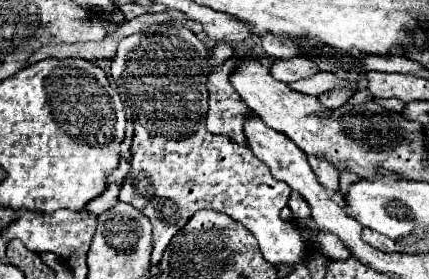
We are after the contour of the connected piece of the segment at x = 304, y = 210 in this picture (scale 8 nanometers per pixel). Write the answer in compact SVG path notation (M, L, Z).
M291 191L287 207L293 211L293 215L295 215L297 219L311 215L311 207L309 207L309 205L303 201L303 197L299 197L299 193L295 193L295 191Z

